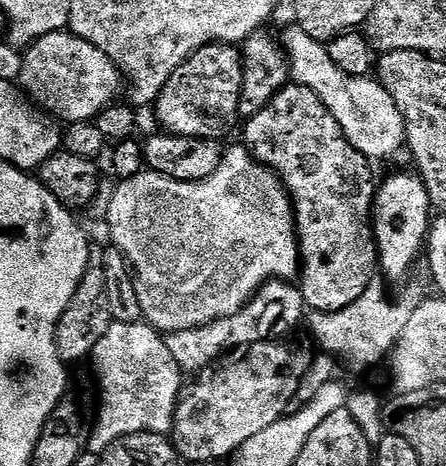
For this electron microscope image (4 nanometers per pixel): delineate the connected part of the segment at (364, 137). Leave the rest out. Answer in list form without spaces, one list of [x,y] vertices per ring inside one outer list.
[[[291,26],[280,39],[290,56],[290,74],[294,84],[302,84],[319,95],[327,110],[341,126],[346,140],[367,159],[386,158],[396,153],[406,142],[406,124],[392,98],[373,77],[356,76],[340,70],[330,57],[330,49],[304,29]]]

